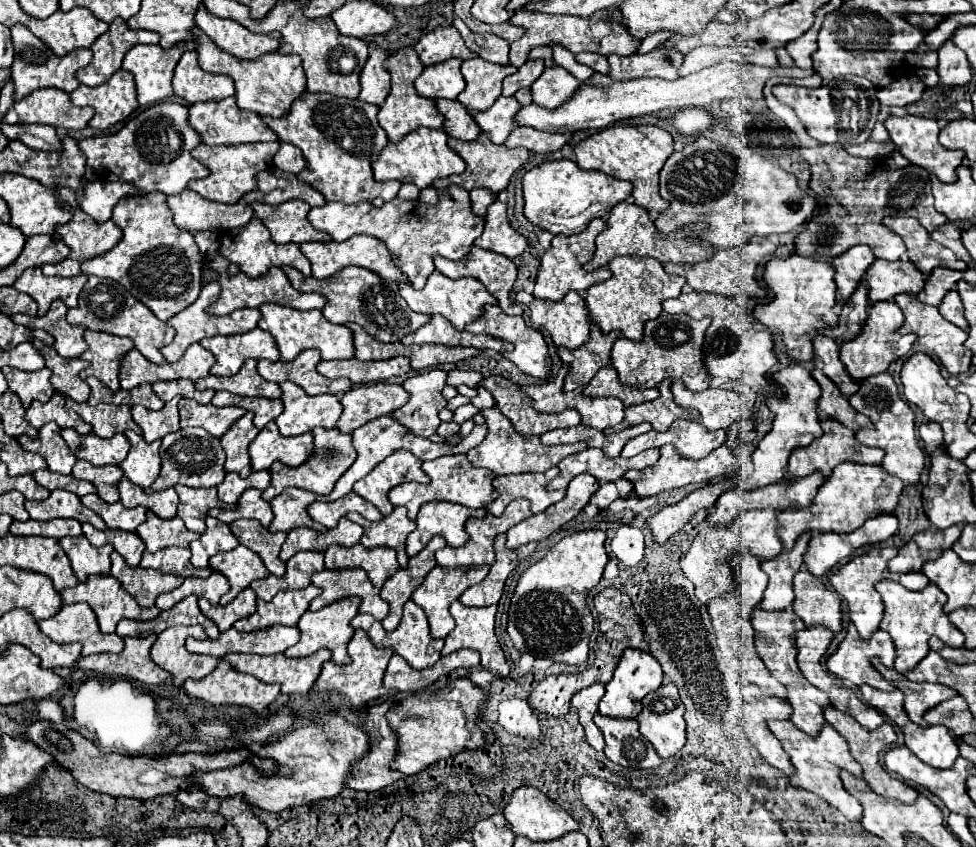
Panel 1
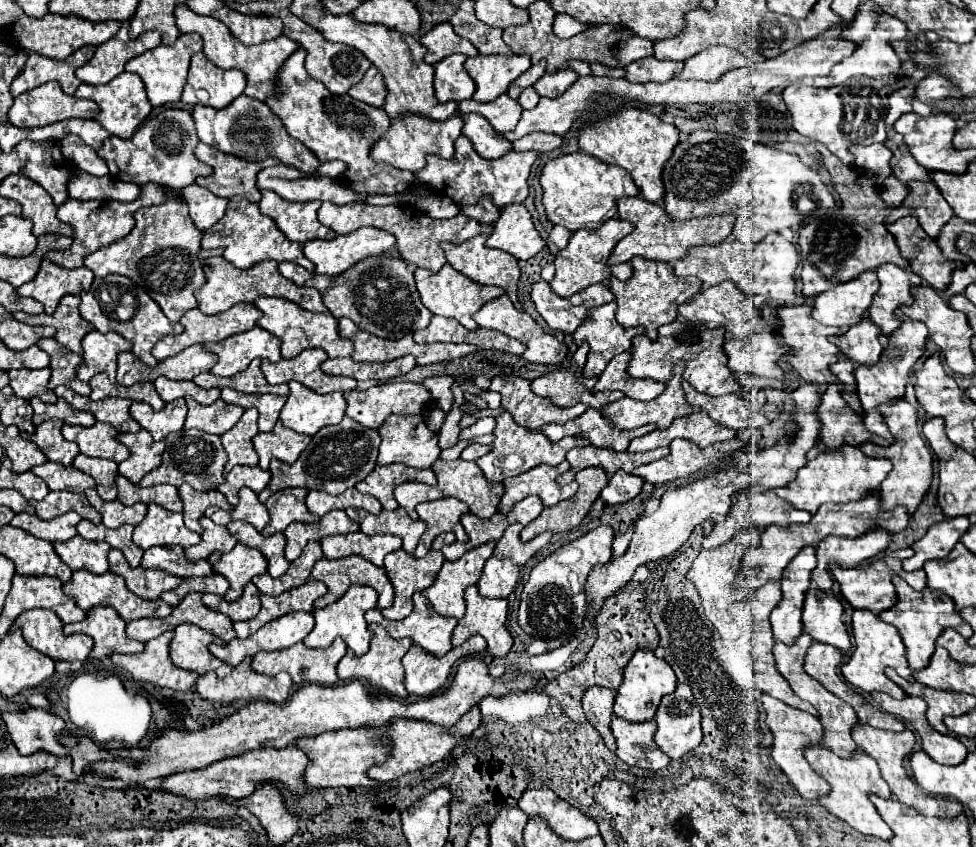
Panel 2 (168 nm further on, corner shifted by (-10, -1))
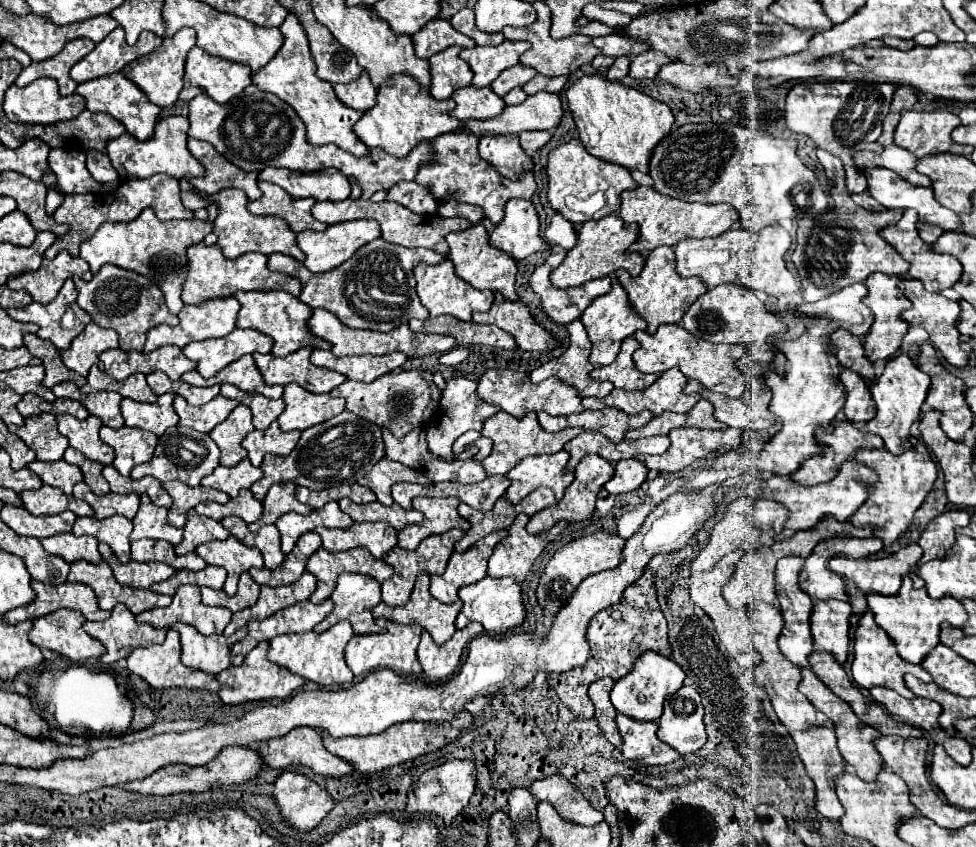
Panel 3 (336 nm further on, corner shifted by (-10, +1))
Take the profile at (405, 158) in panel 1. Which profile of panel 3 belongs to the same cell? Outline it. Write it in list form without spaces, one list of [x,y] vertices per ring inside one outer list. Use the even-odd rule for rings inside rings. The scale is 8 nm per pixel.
[[[398,74],[380,88],[376,106],[364,112],[354,126],[354,132],[368,148],[382,148],[396,158],[406,158],[420,142],[432,140],[446,132],[458,132],[462,128],[462,122],[450,116],[452,108],[452,98],[438,102],[430,96],[430,92],[420,88],[420,84],[412,82],[412,78]]]

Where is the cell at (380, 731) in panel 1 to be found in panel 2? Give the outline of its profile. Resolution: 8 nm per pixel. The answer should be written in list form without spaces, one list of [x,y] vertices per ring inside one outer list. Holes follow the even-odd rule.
[[[358,728],[358,730],[338,730],[338,732],[322,732],[312,738],[302,738],[300,742],[294,742],[296,748],[304,750],[308,756],[308,768],[304,772],[304,780],[310,788],[330,788],[330,786],[378,786],[378,782],[370,780],[366,776],[366,770],[370,766],[382,764],[388,756],[388,746],[378,740],[378,736],[384,732],[384,728]]]

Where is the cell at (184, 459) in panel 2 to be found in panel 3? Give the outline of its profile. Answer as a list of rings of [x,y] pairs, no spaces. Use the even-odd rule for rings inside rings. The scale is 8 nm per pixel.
[[[168,428],[166,434],[162,434],[158,438],[158,446],[154,450],[154,458],[148,464],[140,464],[136,466],[136,470],[132,470],[132,478],[140,480],[144,476],[154,476],[160,482],[172,482],[172,480],[182,480],[188,486],[200,486],[202,478],[210,476],[214,472],[214,468],[220,464],[220,448],[216,446],[216,442],[202,432],[196,432],[192,428]]]

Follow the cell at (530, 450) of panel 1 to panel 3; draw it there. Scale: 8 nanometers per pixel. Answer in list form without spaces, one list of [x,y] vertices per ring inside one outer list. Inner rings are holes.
[[[498,412],[492,418],[488,418],[484,422],[482,428],[482,436],[488,436],[492,440],[492,454],[488,458],[482,460],[482,468],[488,476],[504,476],[508,474],[520,460],[524,460],[526,456],[536,456],[536,454],[556,454],[564,448],[566,442],[570,442],[572,438],[576,438],[582,432],[582,428],[568,428],[556,434],[544,432],[536,420],[536,414],[528,414],[522,420],[514,418],[508,412]]]

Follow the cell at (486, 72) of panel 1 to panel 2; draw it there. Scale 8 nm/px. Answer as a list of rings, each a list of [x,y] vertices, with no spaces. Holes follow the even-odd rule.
[[[510,54],[510,56],[474,56],[466,58],[464,68],[476,82],[474,100],[476,102],[490,102],[504,94],[512,80],[516,80],[524,70],[530,68],[530,58],[524,54]]]

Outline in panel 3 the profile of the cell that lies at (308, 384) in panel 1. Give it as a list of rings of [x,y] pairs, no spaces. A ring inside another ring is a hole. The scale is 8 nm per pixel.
[[[306,346],[306,348],[300,348],[292,354],[288,354],[286,358],[276,358],[274,354],[258,354],[258,352],[252,356],[254,356],[256,366],[260,368],[266,384],[286,386],[290,382],[296,382],[314,394],[330,392],[332,388],[340,386],[346,380],[346,376],[338,374],[334,370],[314,366],[310,362],[312,350],[314,350],[312,346]]]

